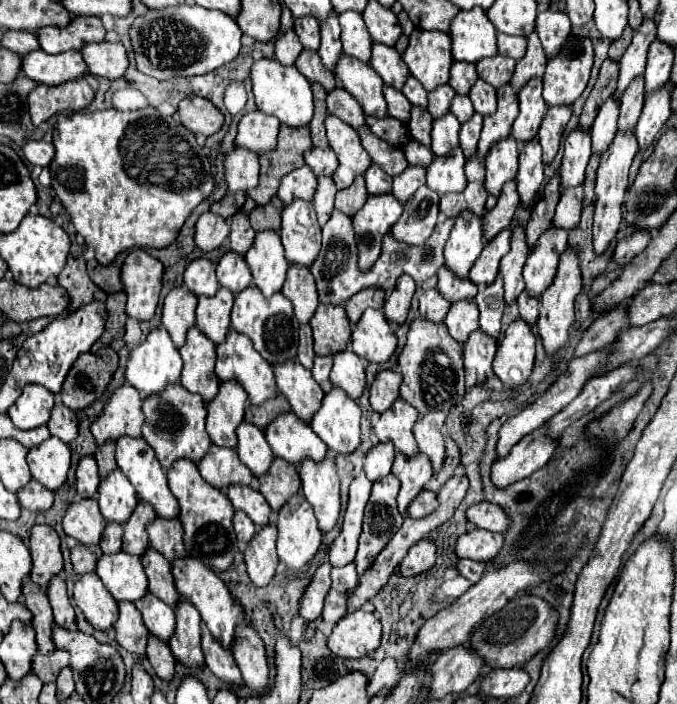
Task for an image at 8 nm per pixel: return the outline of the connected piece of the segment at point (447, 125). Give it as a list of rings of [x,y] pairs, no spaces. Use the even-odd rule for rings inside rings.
[[[447,113],[445,117],[433,121],[431,131],[431,151],[441,157],[453,151],[453,147],[459,147],[459,127],[461,123],[453,117],[453,113]]]

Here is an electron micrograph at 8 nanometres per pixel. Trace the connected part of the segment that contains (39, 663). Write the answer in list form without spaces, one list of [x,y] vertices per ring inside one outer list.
[[[57,649],[51,657],[45,655],[35,655],[33,657],[33,673],[43,681],[43,683],[55,683],[57,675],[61,671],[61,667],[69,665],[69,655],[65,655],[65,651]]]

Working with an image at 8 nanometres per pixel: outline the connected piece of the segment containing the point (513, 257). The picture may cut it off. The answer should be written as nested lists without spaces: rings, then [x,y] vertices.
[[[517,227],[513,229],[513,235],[511,235],[511,251],[501,259],[501,267],[499,267],[499,273],[505,281],[505,303],[507,305],[515,303],[517,295],[525,291],[521,271],[523,271],[527,255],[529,255],[529,247],[525,243],[525,231]]]

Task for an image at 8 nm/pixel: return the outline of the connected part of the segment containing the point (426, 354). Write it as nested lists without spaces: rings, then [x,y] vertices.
[[[415,319],[409,329],[409,339],[399,355],[399,367],[403,373],[401,397],[413,405],[419,413],[449,409],[455,399],[463,399],[465,373],[463,373],[463,347],[447,333],[445,323],[431,323],[427,319]]]

